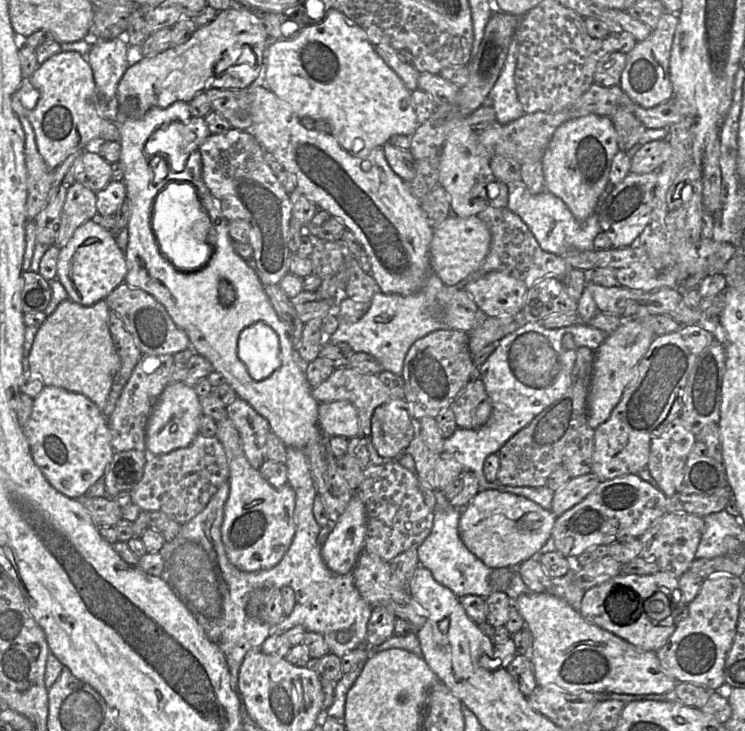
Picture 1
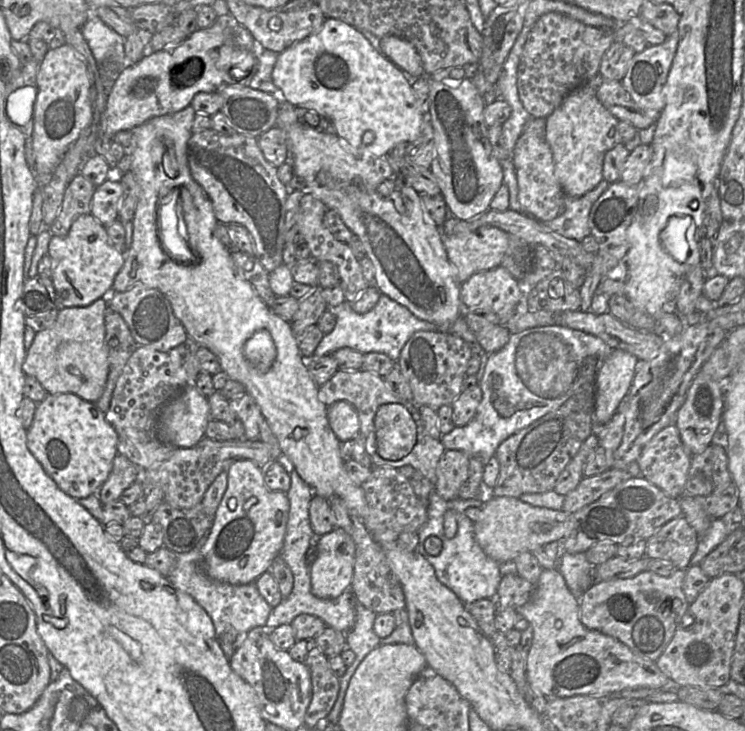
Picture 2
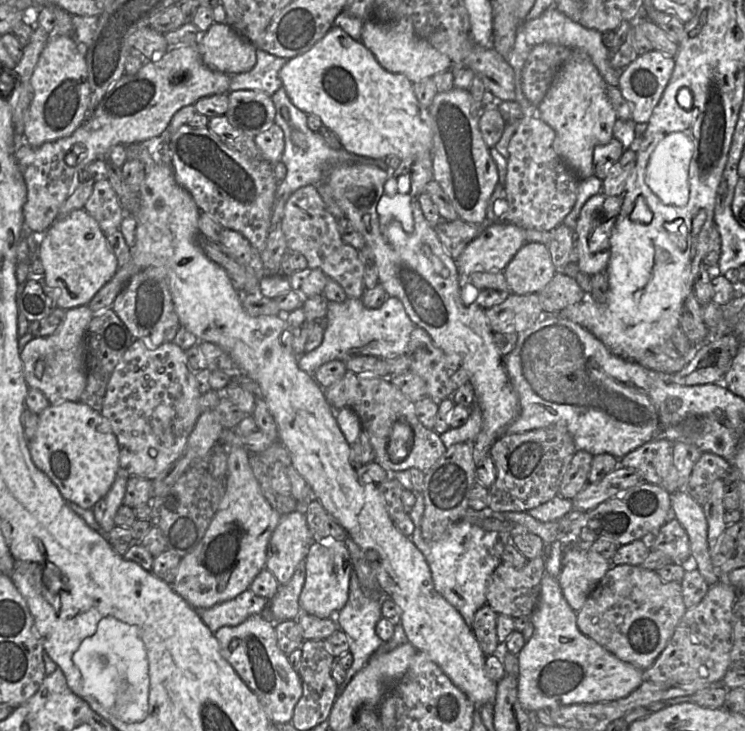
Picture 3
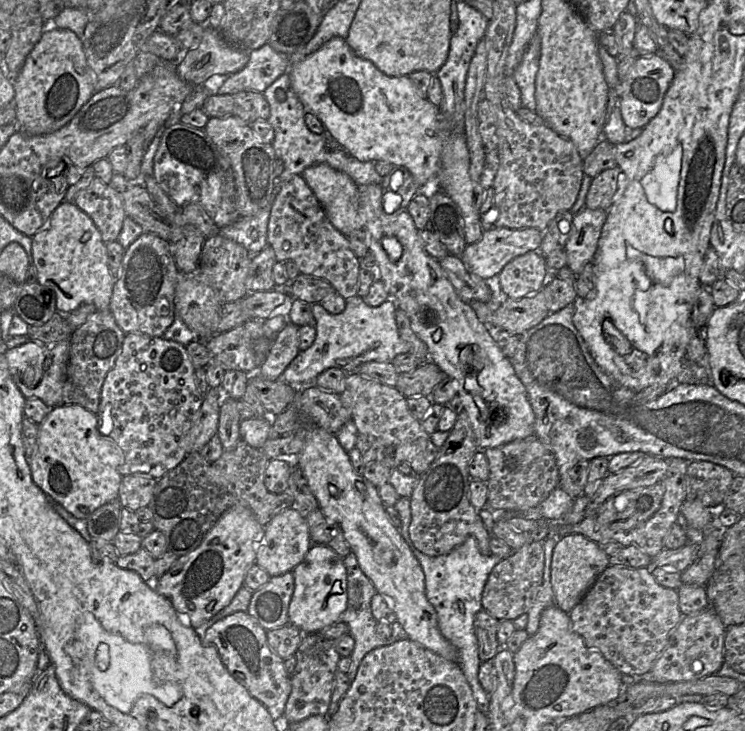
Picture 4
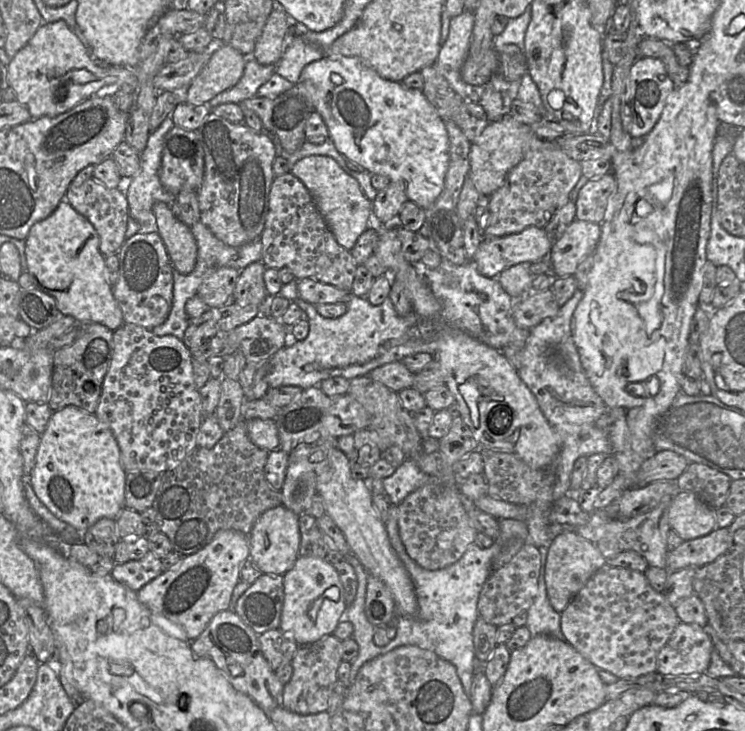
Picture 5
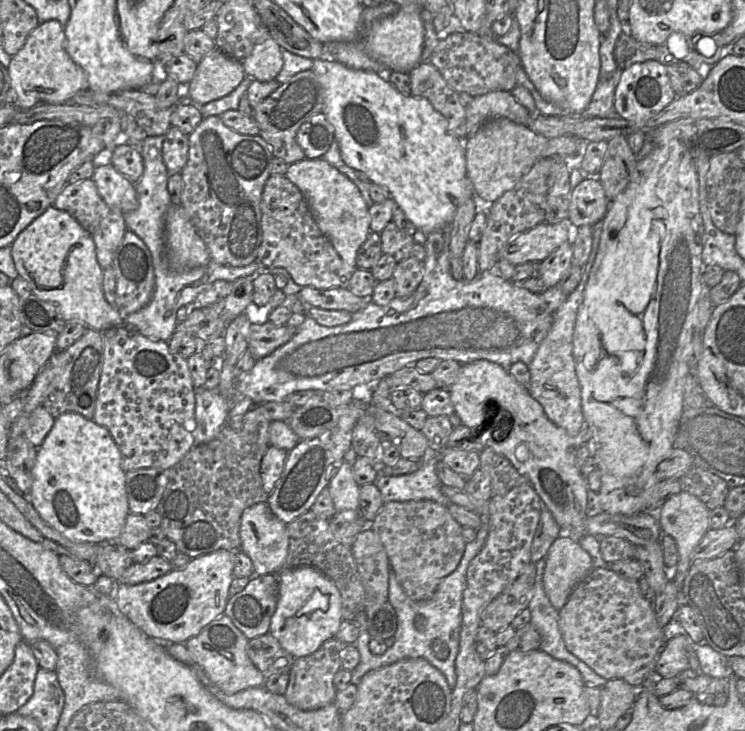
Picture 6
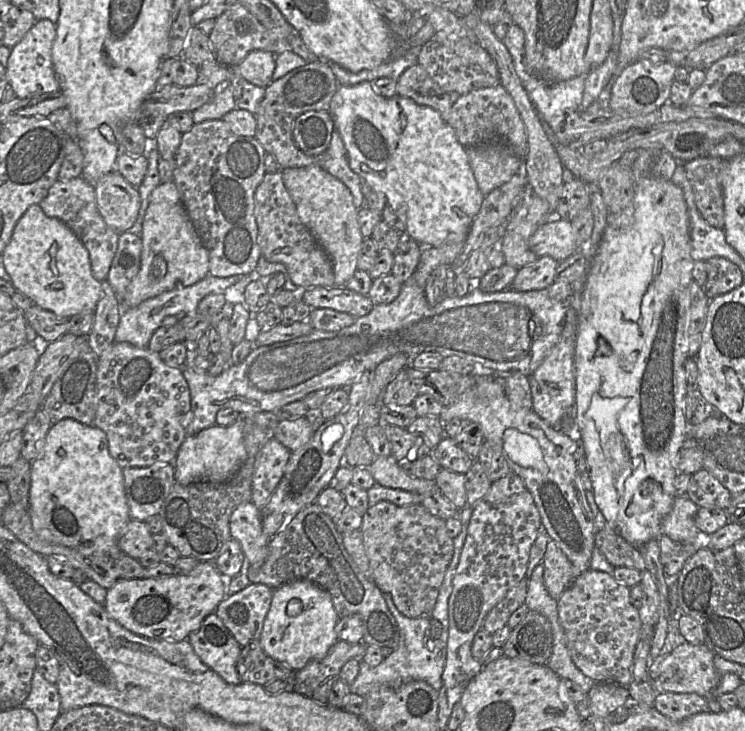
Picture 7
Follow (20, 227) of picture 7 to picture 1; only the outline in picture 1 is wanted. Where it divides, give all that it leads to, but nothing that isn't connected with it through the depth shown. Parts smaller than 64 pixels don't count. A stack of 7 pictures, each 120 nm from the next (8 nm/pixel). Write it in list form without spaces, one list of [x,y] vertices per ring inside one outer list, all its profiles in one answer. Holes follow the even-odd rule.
[[[91,219],[80,225],[69,242],[60,249],[56,278],[65,287],[69,299],[84,306],[92,306],[100,300],[105,300],[122,284],[127,272],[126,257],[119,248],[116,237],[95,219]]]

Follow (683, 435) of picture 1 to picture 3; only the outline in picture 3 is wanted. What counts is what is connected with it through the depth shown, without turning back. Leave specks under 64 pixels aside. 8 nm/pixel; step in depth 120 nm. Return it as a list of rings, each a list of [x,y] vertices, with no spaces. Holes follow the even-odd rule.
[[[666,439],[647,442],[620,458],[619,465],[634,468],[645,482],[675,493],[679,476],[673,464],[673,444]]]

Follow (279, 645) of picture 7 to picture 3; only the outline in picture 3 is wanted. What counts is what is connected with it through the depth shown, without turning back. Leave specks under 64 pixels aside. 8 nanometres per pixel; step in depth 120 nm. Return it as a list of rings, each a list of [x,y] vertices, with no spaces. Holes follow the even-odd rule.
[[[332,537],[314,542],[306,557],[306,579],[299,597],[302,613],[330,618],[342,610],[348,601],[352,571],[352,561],[345,542]]]

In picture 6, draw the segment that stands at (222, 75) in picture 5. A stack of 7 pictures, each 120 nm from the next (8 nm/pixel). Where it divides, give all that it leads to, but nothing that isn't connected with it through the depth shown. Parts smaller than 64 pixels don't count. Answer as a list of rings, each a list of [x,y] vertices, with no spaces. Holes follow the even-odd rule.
[[[215,48],[199,63],[182,93],[196,105],[204,105],[233,92],[246,77],[243,63]]]

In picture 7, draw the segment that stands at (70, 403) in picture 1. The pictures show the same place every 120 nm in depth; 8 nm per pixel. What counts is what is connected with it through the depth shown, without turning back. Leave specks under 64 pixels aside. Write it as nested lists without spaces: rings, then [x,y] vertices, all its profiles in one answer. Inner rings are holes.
[[[65,418],[50,428],[44,449],[32,462],[29,514],[37,535],[48,542],[74,549],[83,555],[119,557],[119,541],[131,520],[123,468],[111,456],[107,434],[95,425]]]

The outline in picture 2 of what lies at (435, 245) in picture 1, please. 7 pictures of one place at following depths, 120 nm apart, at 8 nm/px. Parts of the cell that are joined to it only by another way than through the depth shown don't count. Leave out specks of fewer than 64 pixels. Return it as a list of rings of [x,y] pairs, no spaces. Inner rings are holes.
[[[493,226],[480,227],[466,234],[442,234],[449,261],[460,284],[476,272],[499,266],[508,250],[509,239],[507,232]]]

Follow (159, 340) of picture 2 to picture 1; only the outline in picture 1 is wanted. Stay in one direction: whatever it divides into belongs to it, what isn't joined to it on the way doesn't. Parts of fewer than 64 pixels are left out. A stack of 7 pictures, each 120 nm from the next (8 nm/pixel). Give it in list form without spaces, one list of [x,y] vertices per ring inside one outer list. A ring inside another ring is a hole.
[[[123,282],[105,298],[105,301],[109,308],[120,316],[126,330],[132,334],[136,346],[143,354],[174,355],[191,346],[188,335],[175,324],[165,307],[143,289]]]

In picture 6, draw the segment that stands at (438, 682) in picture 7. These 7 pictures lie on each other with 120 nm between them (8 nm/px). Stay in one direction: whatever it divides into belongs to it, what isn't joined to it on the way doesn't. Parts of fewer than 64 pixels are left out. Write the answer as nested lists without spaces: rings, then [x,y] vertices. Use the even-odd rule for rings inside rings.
[[[486,511],[485,515],[480,515],[480,517],[481,526],[476,529],[476,538],[466,544],[465,551],[459,565],[452,573],[440,582],[430,599],[414,601],[409,598],[398,583],[394,572],[390,568],[388,601],[395,609],[397,615],[397,630],[394,635],[394,643],[385,651],[385,653],[381,655],[372,654],[369,650],[369,641],[371,636],[367,630],[367,616],[364,611],[360,611],[355,620],[353,620],[360,630],[359,637],[354,643],[359,651],[360,661],[352,671],[350,683],[357,686],[361,678],[371,670],[390,665],[404,659],[423,658],[443,673],[450,688],[455,686],[455,660],[459,652],[460,630],[462,623],[461,607],[463,591],[466,587],[466,572],[470,561],[482,549],[488,533]],[[419,615],[424,616],[426,619],[426,627],[424,630],[419,630],[415,626],[415,619]]]

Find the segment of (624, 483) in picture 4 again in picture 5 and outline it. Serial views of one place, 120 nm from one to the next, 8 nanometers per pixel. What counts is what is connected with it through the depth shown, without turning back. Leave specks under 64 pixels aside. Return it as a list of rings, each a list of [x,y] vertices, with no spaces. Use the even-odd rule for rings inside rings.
[[[674,451],[656,452],[642,463],[637,473],[637,486],[662,480],[677,480],[688,464],[685,457]]]

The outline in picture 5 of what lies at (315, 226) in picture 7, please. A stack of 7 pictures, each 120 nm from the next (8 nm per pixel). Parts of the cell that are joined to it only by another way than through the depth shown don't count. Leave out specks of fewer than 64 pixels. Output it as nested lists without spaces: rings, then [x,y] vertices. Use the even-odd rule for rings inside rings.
[[[311,155],[300,159],[292,166],[290,173],[299,178],[309,190],[337,242],[345,249],[351,250],[359,236],[369,227],[372,215],[372,201],[365,196],[359,182],[347,174],[335,159],[325,155]]]

